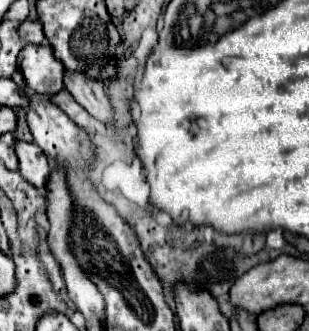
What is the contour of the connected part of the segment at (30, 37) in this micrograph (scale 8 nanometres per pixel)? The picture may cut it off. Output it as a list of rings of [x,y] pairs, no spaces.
[[[24,21],[20,27],[18,27],[18,35],[28,43],[42,43],[46,37],[44,37],[44,31],[42,31],[42,25],[38,21],[30,23],[30,21]]]

